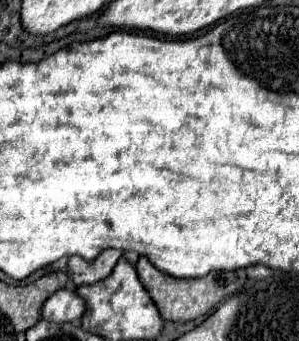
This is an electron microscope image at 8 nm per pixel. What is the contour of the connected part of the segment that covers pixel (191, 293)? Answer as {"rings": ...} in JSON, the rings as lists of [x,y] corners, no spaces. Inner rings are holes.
{"rings":[[[141,257],[137,261],[137,273],[139,273],[139,279],[143,281],[143,285],[147,285],[147,291],[151,293],[155,305],[159,307],[161,317],[165,321],[179,321],[179,323],[187,323],[201,315],[211,313],[217,307],[217,303],[221,303],[221,299],[237,293],[245,283],[245,271],[209,273],[207,277],[201,277],[201,279],[175,279],[171,275],[161,273],[159,269],[155,269],[147,257]]]}

